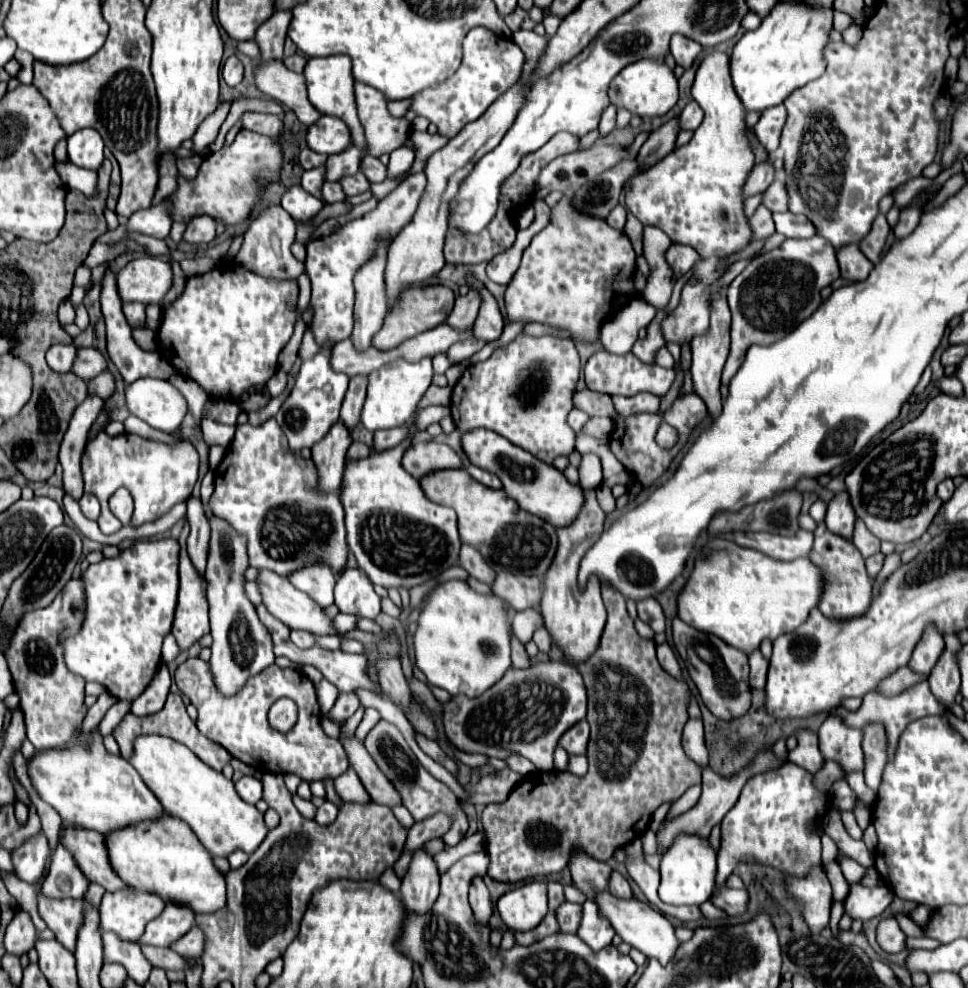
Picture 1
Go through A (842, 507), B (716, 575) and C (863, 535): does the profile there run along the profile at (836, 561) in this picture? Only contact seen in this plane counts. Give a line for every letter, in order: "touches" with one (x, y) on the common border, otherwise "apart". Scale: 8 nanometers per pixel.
A: touches (835, 533)
B: touches (824, 578)
C: touches (857, 548)

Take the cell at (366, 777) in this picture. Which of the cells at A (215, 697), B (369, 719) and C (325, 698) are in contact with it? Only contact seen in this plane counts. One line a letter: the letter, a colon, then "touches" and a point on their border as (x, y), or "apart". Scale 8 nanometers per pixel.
A: touches (345, 752)
B: touches (358, 739)
C: apart

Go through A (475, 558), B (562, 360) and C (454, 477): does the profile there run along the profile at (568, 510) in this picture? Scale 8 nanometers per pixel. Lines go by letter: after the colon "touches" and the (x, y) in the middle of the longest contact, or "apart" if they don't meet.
A: apart
B: touches (509, 441)
C: touches (526, 510)

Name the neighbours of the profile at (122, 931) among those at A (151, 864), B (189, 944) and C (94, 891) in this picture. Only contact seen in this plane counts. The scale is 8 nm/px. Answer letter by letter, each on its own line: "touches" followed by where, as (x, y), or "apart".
A: touches (147, 891)
B: apart
C: touches (100, 900)

